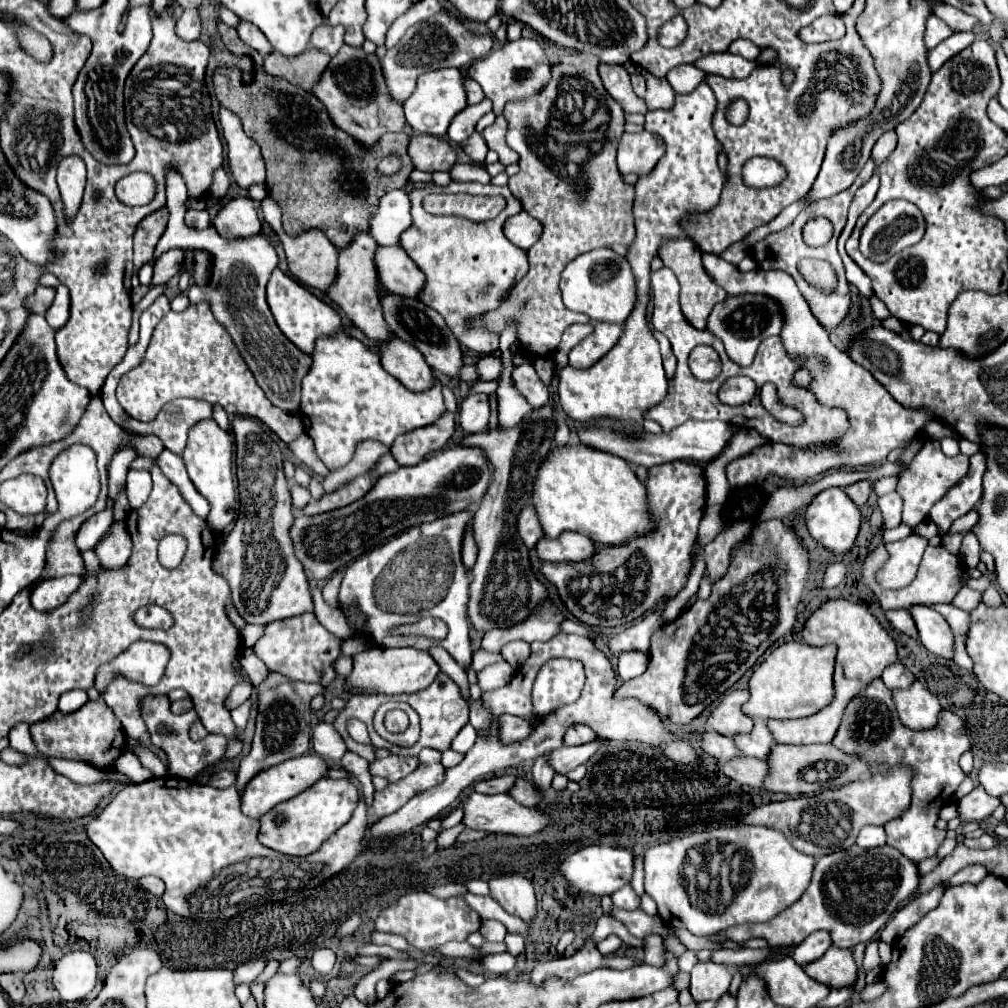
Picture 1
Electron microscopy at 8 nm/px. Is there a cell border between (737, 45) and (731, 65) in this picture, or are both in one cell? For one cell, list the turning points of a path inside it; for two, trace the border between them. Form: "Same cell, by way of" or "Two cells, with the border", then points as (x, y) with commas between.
Two cells, with the border (728, 51), (730, 52), (730, 54), (742, 56), (742, 58), (745, 58), (746, 60), (757, 61)

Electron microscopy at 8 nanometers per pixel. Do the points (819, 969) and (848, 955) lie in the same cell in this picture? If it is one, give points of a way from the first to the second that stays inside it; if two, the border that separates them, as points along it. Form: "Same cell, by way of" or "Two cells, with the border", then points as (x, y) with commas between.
Same cell, by way of (820, 968)

